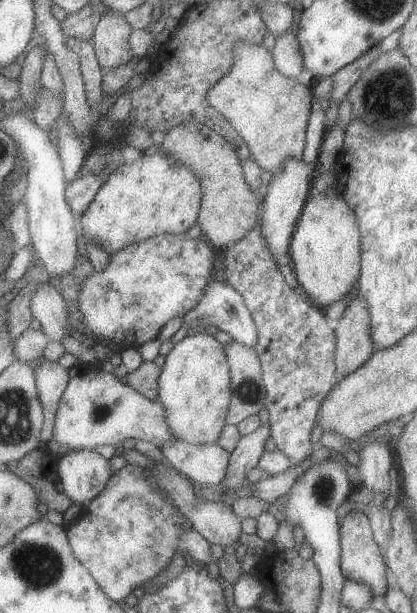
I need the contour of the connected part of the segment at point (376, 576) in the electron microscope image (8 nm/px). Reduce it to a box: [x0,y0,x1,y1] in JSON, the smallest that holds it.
[339,510,389,597]

